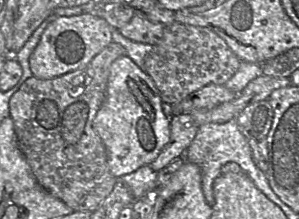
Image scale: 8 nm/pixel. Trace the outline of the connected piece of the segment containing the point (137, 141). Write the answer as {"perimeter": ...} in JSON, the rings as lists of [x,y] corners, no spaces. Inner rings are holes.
{"perimeter":[[[130,58],[116,59],[110,67],[105,100],[93,121],[93,128],[106,148],[111,174],[119,178],[153,162],[170,140],[171,117],[165,113],[150,76]]]}

